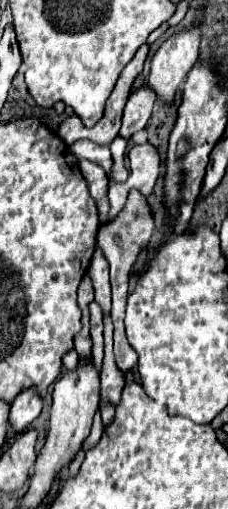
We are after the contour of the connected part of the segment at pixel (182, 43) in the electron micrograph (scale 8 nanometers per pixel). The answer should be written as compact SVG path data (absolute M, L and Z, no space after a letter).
M188 31L170 37L156 51L152 59L148 87L156 93L156 97L162 103L172 105L176 93L186 83L188 71L192 71L192 67L198 61L198 43L200 43L200 33Z

